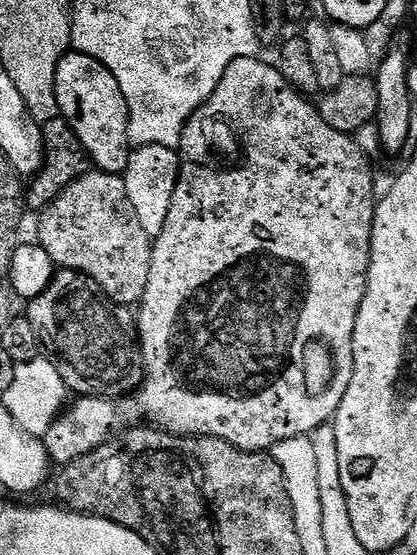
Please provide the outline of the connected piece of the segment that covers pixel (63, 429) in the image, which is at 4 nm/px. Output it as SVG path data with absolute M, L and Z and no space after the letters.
M258 56L232 61L224 71L224 78L220 78L220 86L186 123L180 149L180 179L172 198L172 210L168 210L164 230L152 240L152 270L136 312L136 340L142 346L144 369L142 387L121 402L105 396L75 399L75 404L73 401L45 434L44 443L51 461L58 466L71 464L76 458L114 439L127 426L138 426L143 422L150 426L168 426L171 436L215 436L245 452L266 452L274 449L276 442L284 442L284 438L309 436L321 424L333 421L354 377L354 331L370 269L376 207L370 160L357 139L340 130L332 130L317 107L294 89L273 63L265 64Z

